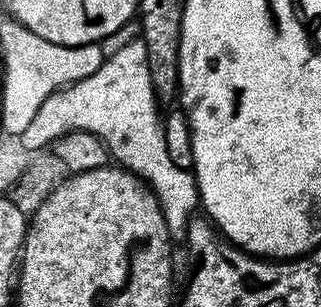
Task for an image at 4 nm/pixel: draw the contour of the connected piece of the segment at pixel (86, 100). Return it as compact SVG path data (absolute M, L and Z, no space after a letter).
M139 38L105 59L103 66L90 74L90 78L82 78L77 84L50 94L50 98L38 106L38 114L34 114L30 126L22 130L20 141L26 150L39 152L73 129L96 135L104 141L111 159L119 167L128 169L151 188L162 206L168 231L173 237L180 238L187 233L188 223L201 207L200 191L195 175L170 158L170 150L166 150L162 112L159 111L150 70L147 69L146 46Z

